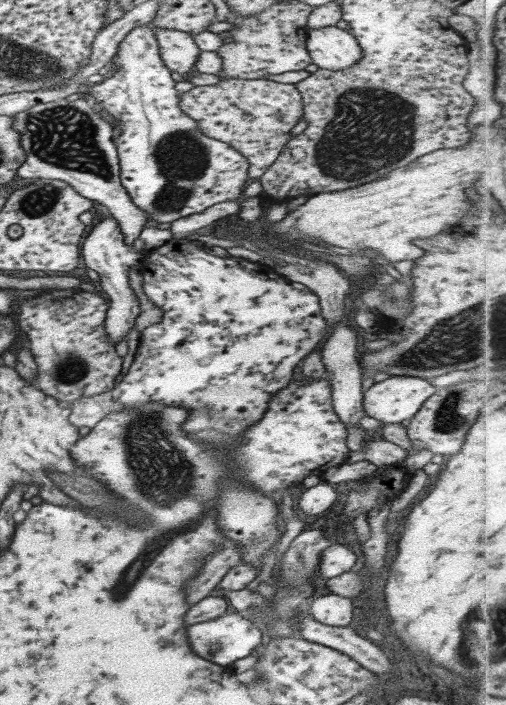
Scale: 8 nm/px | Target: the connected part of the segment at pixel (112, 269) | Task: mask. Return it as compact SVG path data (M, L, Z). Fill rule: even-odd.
M107 214L97 216L97 223L91 225L91 230L83 242L81 242L81 258L86 268L97 272L101 290L107 295L109 300L107 311L105 312L105 321L103 322L104 331L107 333L109 344L113 348L122 341L123 337L127 342L127 332L134 325L136 317L141 312L139 303L128 285L127 271L129 266L139 264L143 255L141 252L129 251L123 243L123 235L117 221Z

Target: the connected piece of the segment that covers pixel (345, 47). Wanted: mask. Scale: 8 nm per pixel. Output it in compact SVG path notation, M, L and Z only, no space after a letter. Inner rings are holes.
M335 26L307 29L305 46L311 62L327 71L348 69L362 57L355 37Z

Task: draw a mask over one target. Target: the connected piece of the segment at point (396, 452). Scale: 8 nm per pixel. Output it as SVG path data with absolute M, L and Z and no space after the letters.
M367 437L362 444L363 451L351 451L345 462L353 464L359 460L367 460L376 467L385 467L395 464L406 458L406 450L387 440L374 440Z

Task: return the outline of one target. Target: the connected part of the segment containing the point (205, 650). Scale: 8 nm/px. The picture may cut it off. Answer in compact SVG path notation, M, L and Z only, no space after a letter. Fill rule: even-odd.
M230 610L219 618L189 625L186 627L186 637L190 649L198 657L226 668L235 660L249 656L251 650L259 647L260 644L260 632L256 624L249 621L247 617Z

